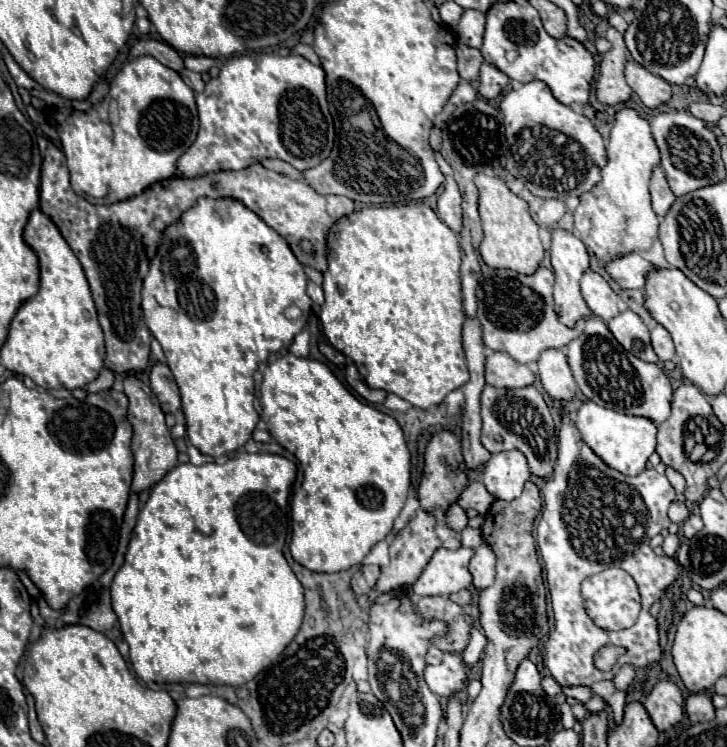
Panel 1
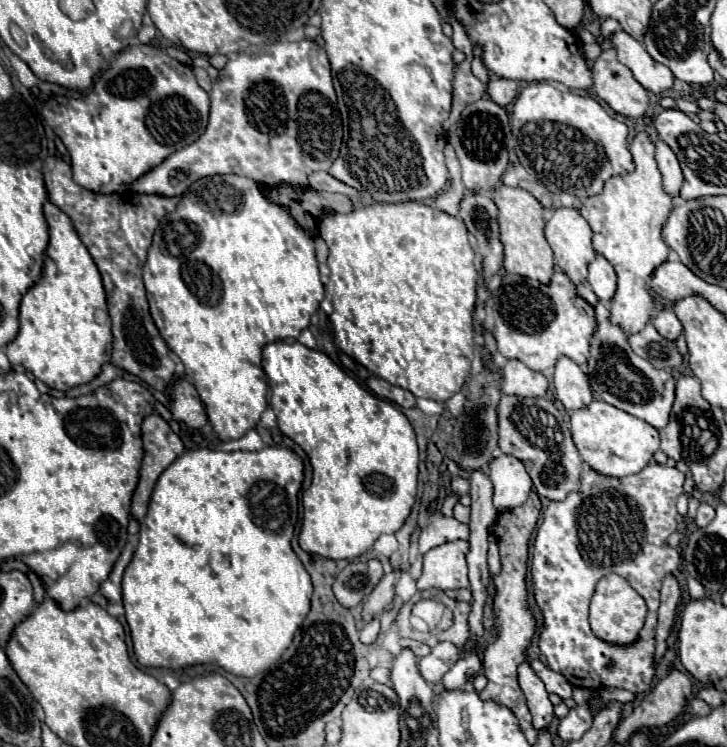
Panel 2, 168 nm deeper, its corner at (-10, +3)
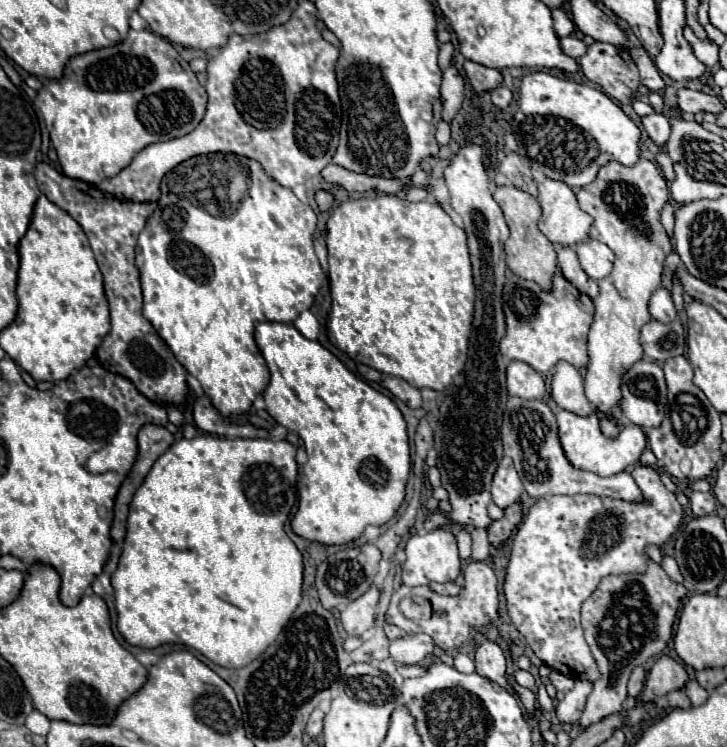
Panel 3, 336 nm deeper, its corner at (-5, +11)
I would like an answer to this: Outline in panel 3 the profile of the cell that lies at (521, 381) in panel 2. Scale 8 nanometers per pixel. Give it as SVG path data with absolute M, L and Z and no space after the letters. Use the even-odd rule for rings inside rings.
M512 361L508 365L508 395L522 399L542 399L546 395L544 379L530 365L522 361Z

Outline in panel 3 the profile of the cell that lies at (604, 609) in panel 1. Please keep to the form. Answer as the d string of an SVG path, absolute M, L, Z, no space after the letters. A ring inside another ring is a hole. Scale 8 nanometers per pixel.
M648 561L648 567L642 575L606 575L600 581L598 589L582 607L584 635L600 671L600 679L594 681L594 689L580 719L582 727L622 711L626 699L626 683L632 669L646 665L652 657L666 649L672 637L672 625L680 601L686 597L686 593L686 587L672 581L654 561Z

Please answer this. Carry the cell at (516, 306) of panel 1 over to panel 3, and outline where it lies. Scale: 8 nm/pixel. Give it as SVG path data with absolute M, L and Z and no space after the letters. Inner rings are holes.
M508 275L502 299L504 299L504 315L506 315L506 337L500 341L500 353L504 357L508 357L510 361L524 361L538 373L548 373L558 361L566 361L576 369L588 365L586 337L594 321L594 303L588 295L572 287L562 275L554 277L554 287L550 293L542 291L534 281L524 281L516 275Z

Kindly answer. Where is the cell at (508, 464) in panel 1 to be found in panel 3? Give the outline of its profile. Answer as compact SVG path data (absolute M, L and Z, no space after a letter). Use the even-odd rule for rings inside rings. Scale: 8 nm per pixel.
M504 457L492 479L492 501L500 509L506 509L520 499L522 491L524 491L524 487L514 469L514 463L510 461L510 457Z

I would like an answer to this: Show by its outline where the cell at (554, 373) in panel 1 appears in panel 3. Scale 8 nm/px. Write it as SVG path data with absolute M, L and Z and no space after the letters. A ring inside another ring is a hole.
M560 361L554 367L552 379L552 399L558 407L576 413L580 417L588 417L592 413L592 405L584 395L584 381L576 367L566 361Z

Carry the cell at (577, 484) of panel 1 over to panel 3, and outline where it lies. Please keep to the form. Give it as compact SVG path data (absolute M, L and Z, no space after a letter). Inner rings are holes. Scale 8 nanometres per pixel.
M636 465L632 477L640 485L642 493L650 499L650 505L634 505L596 495L548 495L538 499L528 509L512 539L504 579L504 597L510 621L526 637L526 643L542 663L572 679L596 681L600 677L580 625L582 603L594 593L602 577L644 571L648 561L644 545L664 545L682 521L682 505L676 501L676 495L664 487L656 469Z

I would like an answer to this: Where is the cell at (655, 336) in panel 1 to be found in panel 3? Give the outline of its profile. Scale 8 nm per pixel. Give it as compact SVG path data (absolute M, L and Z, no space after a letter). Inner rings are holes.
M660 287L650 299L650 315L660 323L672 323L676 319L676 307L672 303L672 295L668 289Z

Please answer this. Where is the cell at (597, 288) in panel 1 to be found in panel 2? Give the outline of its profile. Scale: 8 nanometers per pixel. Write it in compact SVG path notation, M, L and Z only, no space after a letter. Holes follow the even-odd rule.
M597 255L595 261L589 265L587 281L589 281L593 293L599 297L599 301L609 305L611 297L615 295L615 289L617 289L617 275L605 257Z

